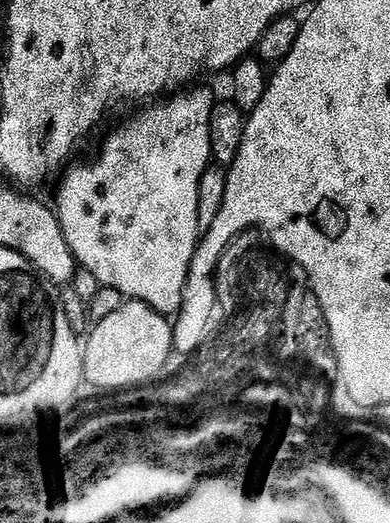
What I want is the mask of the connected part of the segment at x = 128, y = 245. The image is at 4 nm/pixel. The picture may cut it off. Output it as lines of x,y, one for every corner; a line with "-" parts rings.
190,87
188,90
178,91
168,98
158,99
150,103
142,112
137,112
126,124
121,124
105,140
105,145
101,148
97,160
90,164
77,164
64,169
60,177
61,185
57,188
57,204
55,203
55,213
58,222
61,224
63,236
67,240
67,246
73,251
76,263
80,267
91,270
95,278
99,278
102,288
114,288
119,290
119,294
129,300
138,300
140,304
145,304
148,308
153,308
166,318
176,317
181,311
181,303
185,297
185,287
187,278
191,270
193,255
199,243
199,182
203,174
209,169
213,160
211,150
211,110
215,103
213,92
209,88

